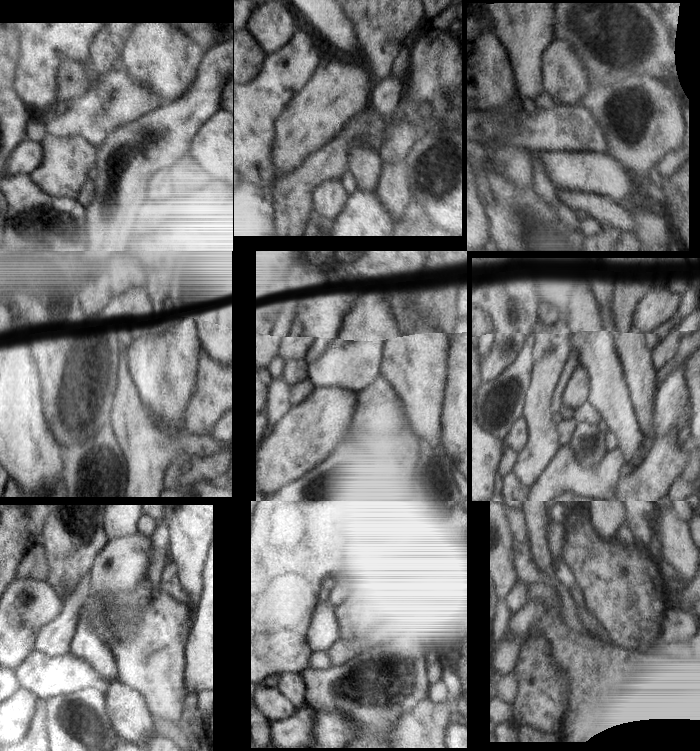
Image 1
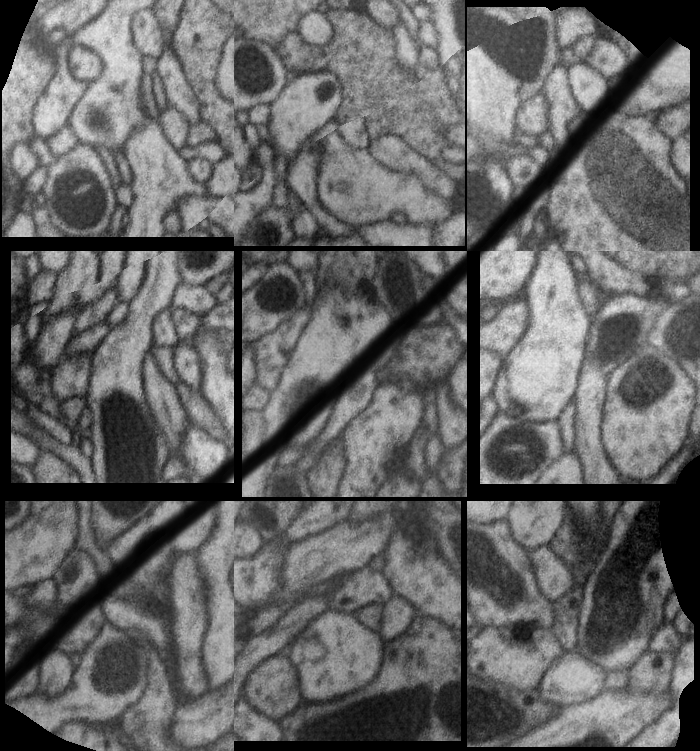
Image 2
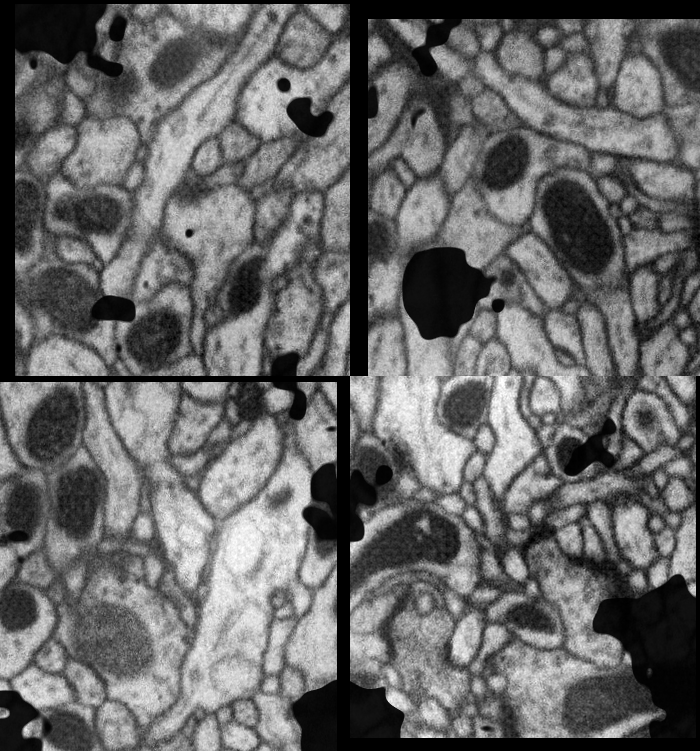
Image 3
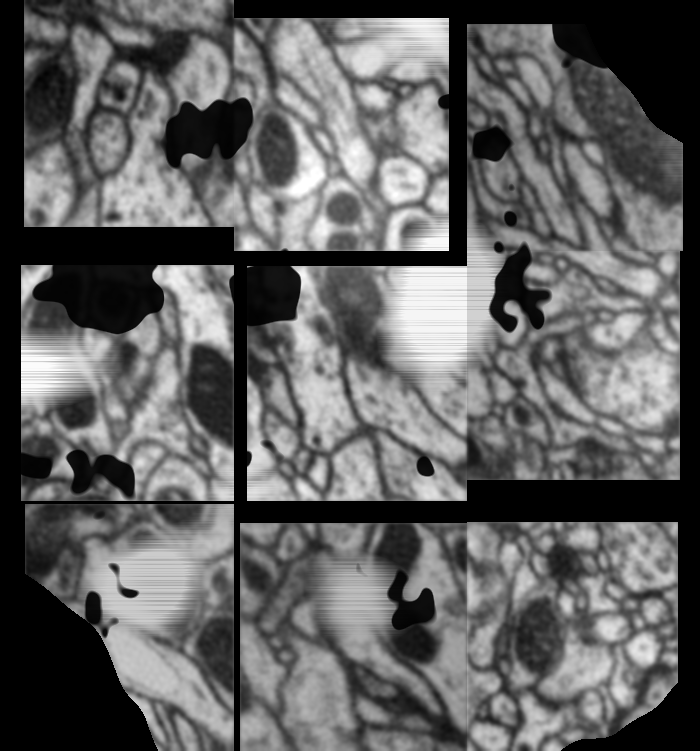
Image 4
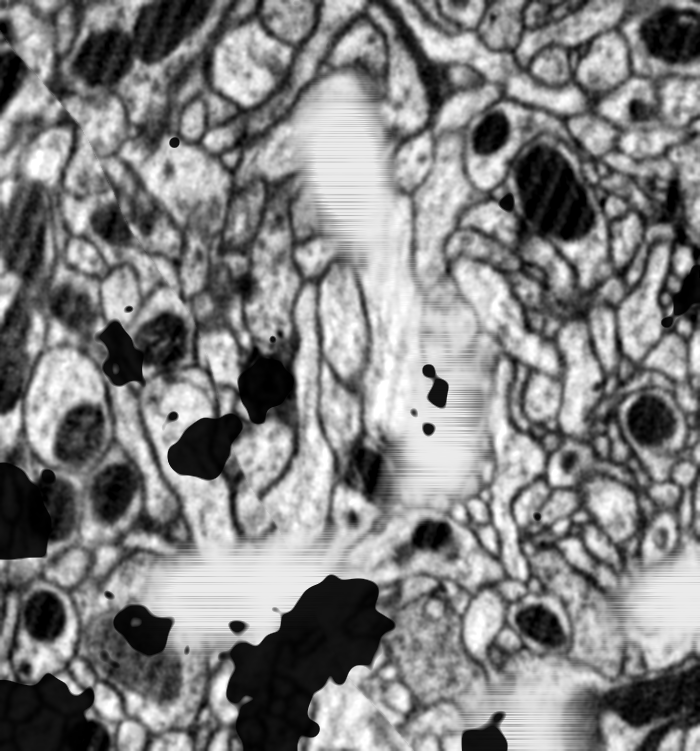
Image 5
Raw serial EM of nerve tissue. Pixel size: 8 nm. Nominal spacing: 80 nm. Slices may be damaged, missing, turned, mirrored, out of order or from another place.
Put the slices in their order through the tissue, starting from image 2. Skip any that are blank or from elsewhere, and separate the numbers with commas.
2, 5, 3, 1, 4

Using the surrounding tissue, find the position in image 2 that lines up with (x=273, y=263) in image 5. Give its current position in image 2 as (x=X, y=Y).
(x=370, y=460)

